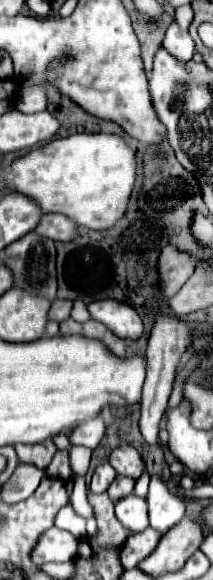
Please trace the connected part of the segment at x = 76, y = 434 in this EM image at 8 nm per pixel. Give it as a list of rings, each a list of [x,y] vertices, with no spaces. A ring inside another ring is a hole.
[[[95,417],[95,419],[75,427],[75,431],[71,431],[71,435],[69,435],[69,441],[71,441],[71,445],[83,445],[83,447],[95,449],[99,445],[99,441],[103,439],[103,435],[105,435],[103,419]]]

